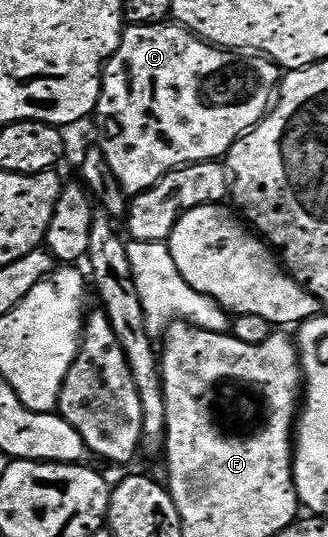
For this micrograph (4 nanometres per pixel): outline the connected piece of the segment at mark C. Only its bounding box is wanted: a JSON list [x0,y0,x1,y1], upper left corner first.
[94,24,282,196]

